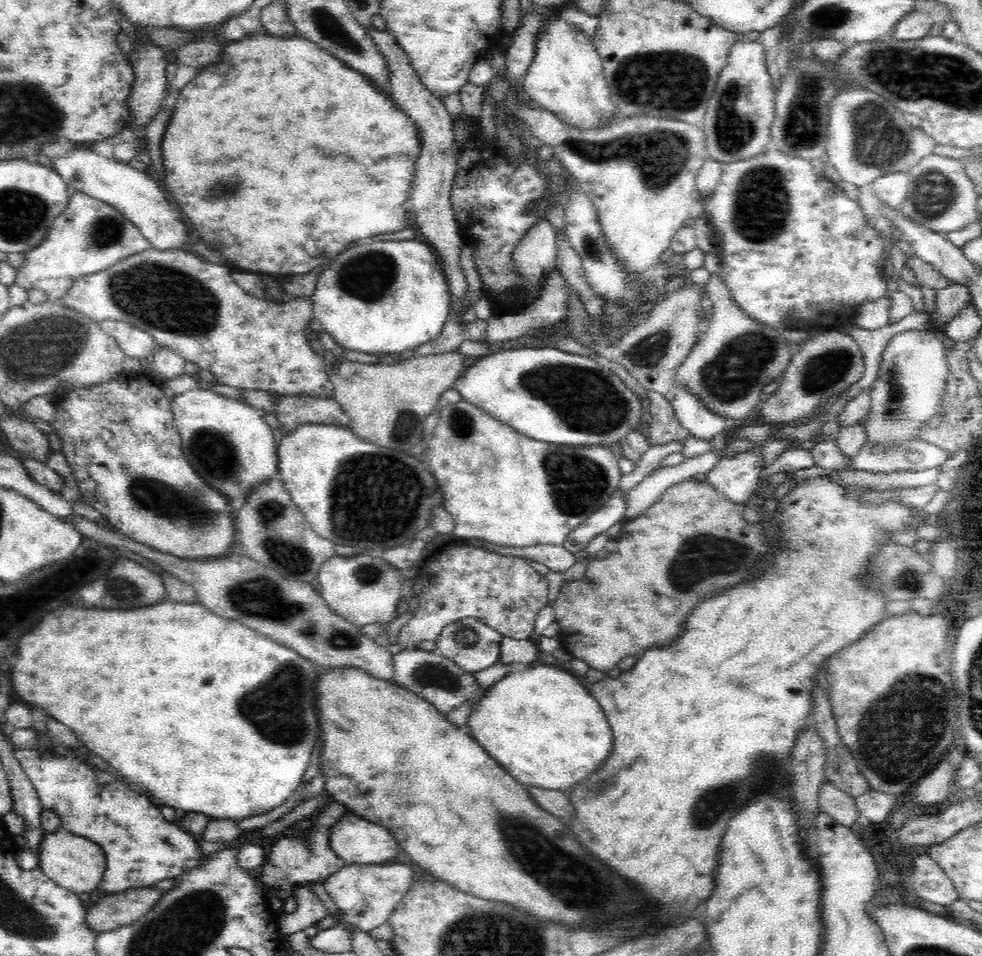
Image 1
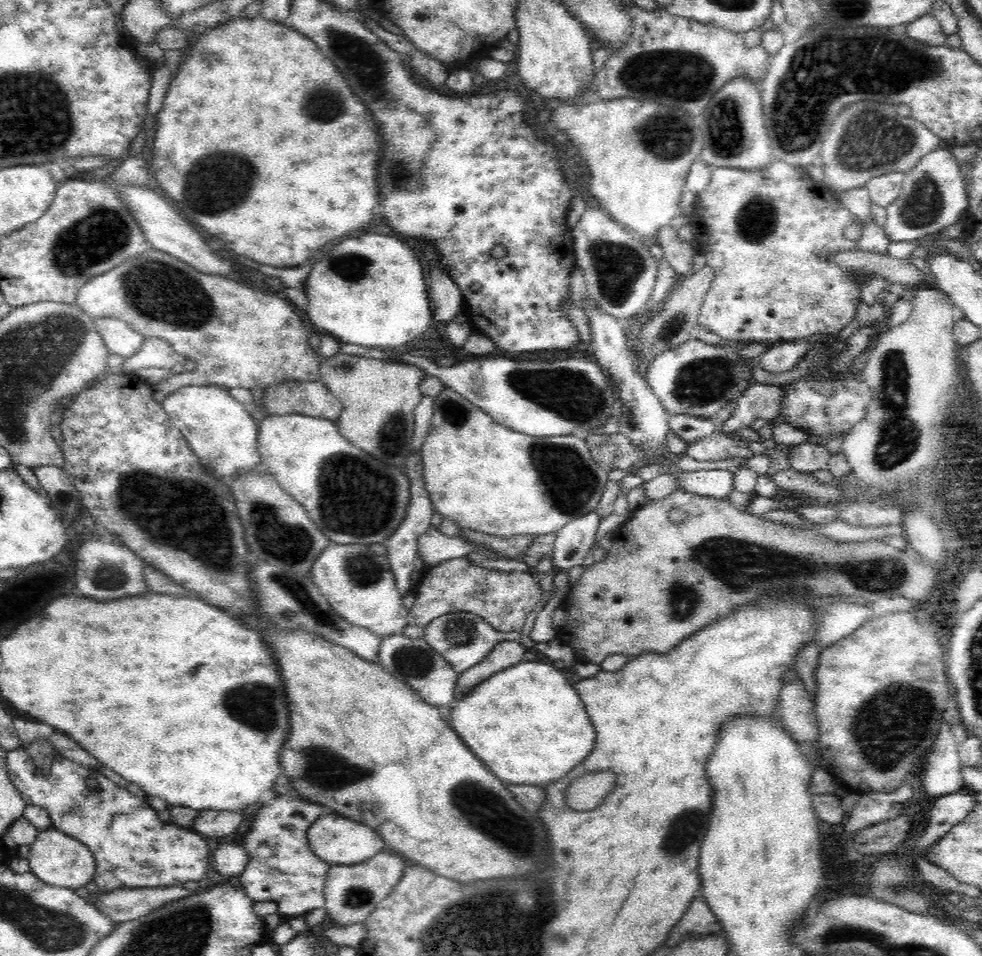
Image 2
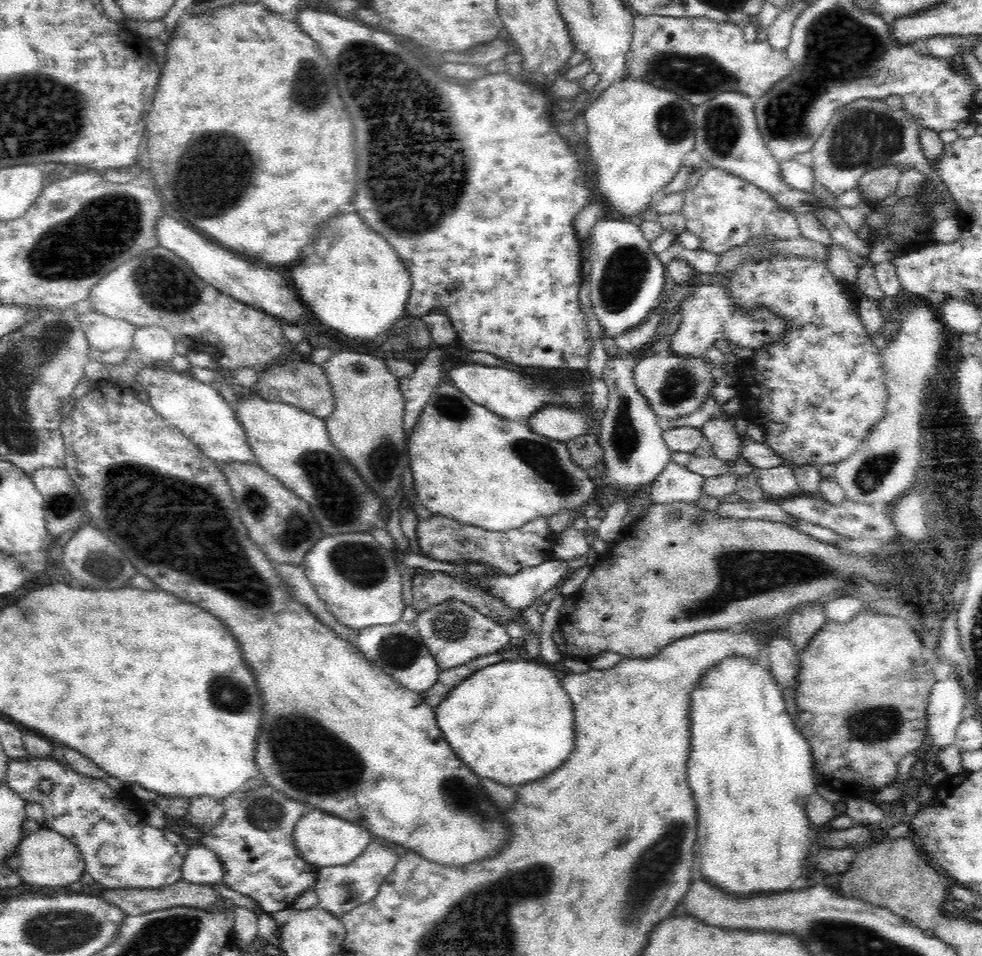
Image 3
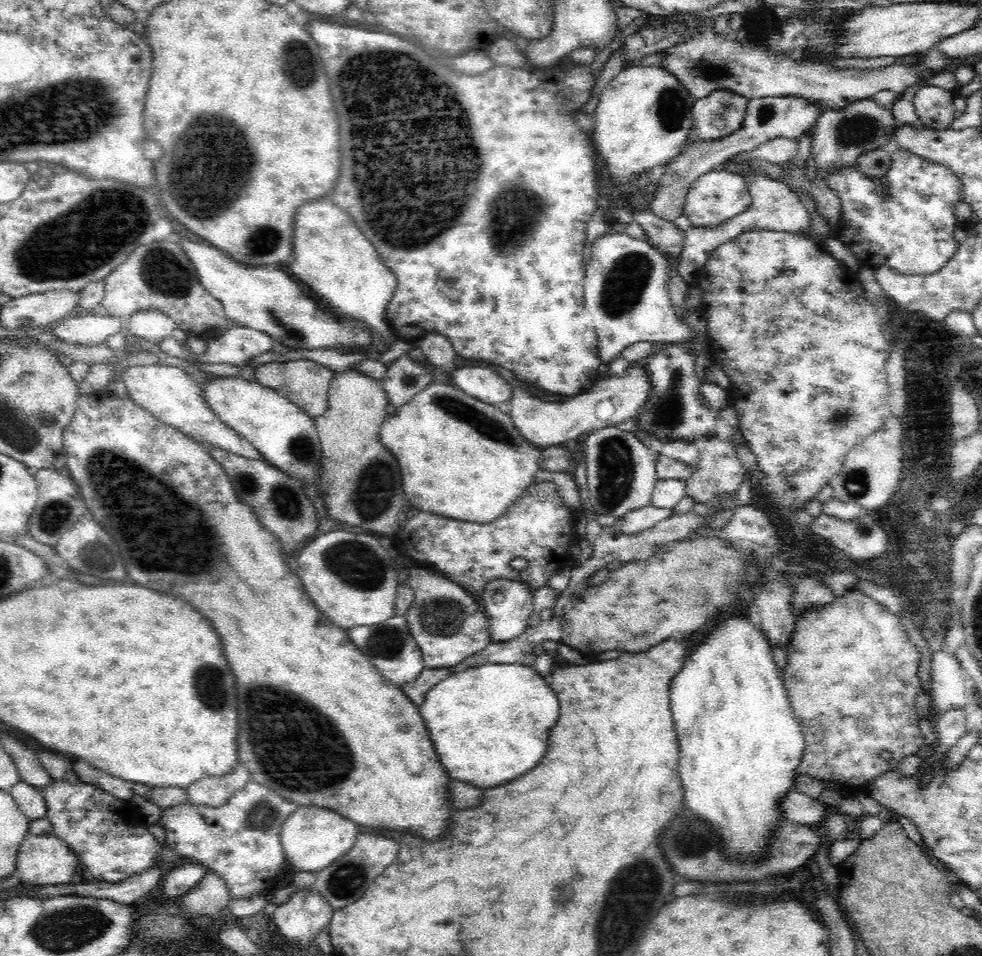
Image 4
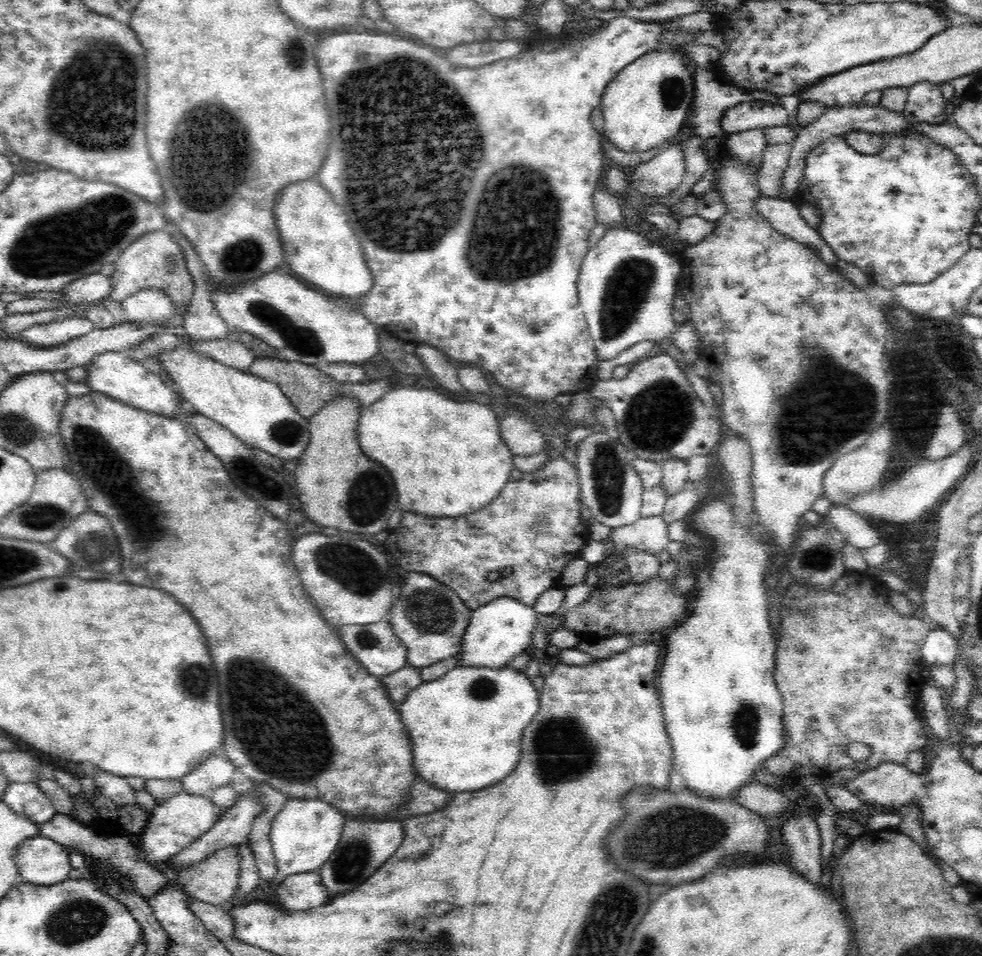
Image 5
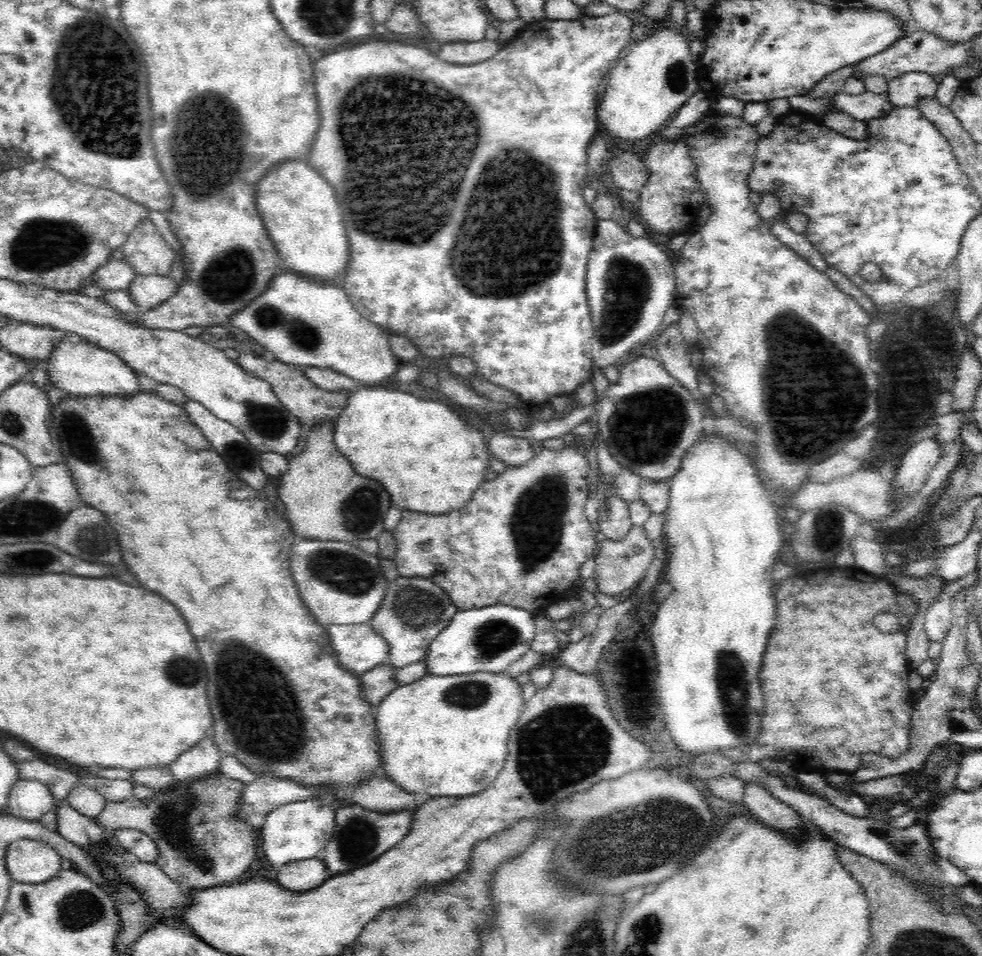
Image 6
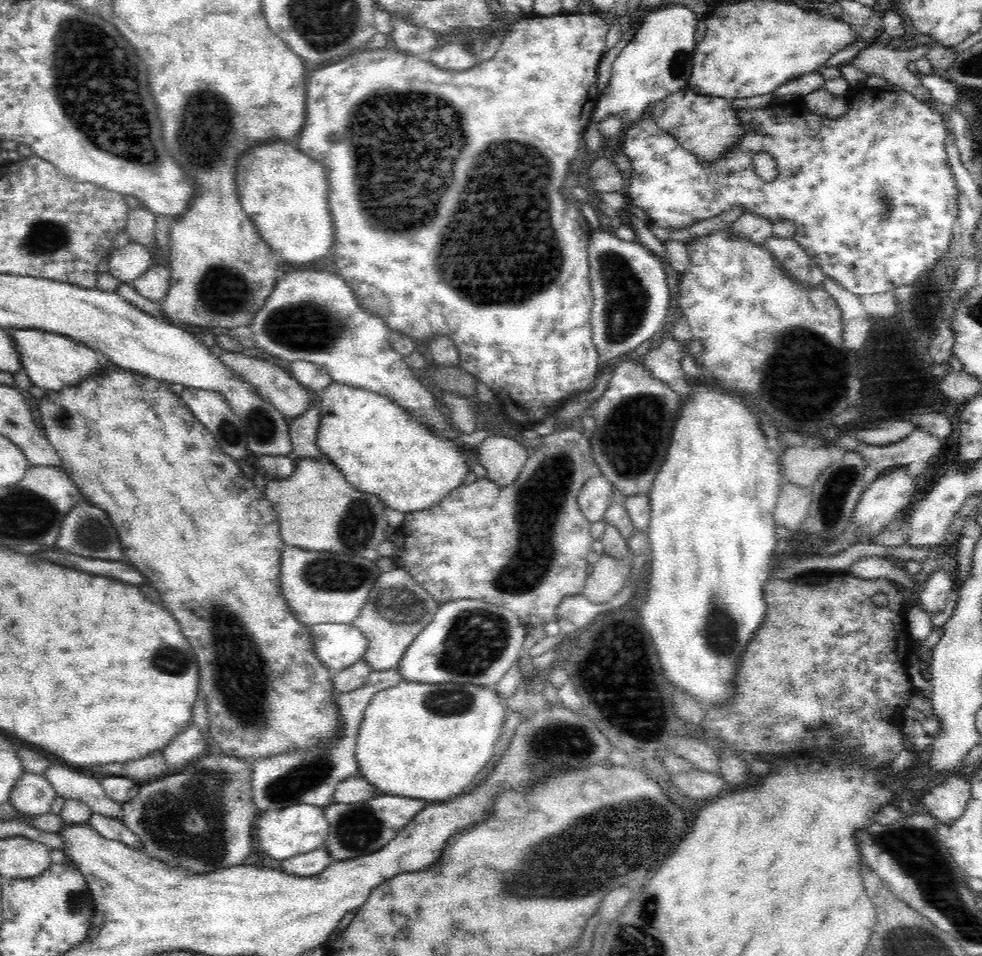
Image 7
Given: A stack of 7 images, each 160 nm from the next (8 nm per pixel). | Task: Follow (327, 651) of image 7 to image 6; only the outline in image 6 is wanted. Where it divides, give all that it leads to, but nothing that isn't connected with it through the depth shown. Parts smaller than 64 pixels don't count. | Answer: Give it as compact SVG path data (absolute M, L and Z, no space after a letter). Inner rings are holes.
M372 623L328 625L329 642L340 665L359 677L388 661L388 641L374 631Z

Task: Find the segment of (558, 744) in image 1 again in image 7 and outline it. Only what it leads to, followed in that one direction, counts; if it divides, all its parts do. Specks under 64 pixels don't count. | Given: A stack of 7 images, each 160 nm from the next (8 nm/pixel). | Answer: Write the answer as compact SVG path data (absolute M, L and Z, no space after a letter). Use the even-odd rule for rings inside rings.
M404 679L400 684L376 692L364 710L356 740L360 776L378 792L425 801L447 801L471 789L482 770L496 755L506 707L498 691L472 683L426 684Z

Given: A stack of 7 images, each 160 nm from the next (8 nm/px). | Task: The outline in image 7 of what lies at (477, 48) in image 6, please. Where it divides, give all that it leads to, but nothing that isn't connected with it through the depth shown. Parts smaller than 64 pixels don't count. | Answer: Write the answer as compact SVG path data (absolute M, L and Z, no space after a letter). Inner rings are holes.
M448 44L448 46L440 46L440 50L434 50L428 58L440 70L456 72L468 70L476 64L478 54L475 54L474 50L470 50L464 44Z

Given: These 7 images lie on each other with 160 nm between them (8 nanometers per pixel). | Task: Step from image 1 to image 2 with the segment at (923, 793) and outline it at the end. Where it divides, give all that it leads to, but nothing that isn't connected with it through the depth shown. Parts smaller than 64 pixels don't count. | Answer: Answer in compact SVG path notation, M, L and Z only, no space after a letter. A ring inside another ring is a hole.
M944 718L934 747L924 756L924 774L922 785L924 791L938 798L953 794L965 787L959 758L959 743L956 743L952 724Z

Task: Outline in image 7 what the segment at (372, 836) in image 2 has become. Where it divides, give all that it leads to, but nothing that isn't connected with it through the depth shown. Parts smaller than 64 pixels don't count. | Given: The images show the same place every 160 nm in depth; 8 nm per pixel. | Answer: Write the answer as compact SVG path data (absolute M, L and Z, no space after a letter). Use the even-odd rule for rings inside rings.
M308 803L265 811L256 822L256 837L260 846L264 848L264 858L271 863L322 847L328 832L329 823L325 818L325 807Z

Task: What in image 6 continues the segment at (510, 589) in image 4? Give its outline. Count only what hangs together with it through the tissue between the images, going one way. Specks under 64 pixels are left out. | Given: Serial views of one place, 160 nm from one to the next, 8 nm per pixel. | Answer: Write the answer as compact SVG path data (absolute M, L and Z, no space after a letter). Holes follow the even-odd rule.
M508 604L484 605L482 608L459 610L452 616L450 624L430 644L424 663L428 674L438 676L463 675L475 672L502 673L516 660L520 660L528 650L536 634L535 617L528 610Z

